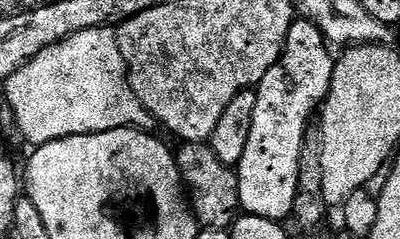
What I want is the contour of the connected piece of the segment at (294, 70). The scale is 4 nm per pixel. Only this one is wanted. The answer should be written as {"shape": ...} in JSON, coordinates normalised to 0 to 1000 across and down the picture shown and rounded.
{"shape":[[[740,75],[730,96],[718,167],[708,192],[703,238],[663,305],[638,381],[643,456],[633,456],[633,540],[623,540],[623,594],[613,607],[613,657],[603,657],[593,728],[598,736],[598,858],[615,895],[663,908],[690,925],[715,921],[733,887],[733,841],[743,824],[743,724],[753,674],[753,623],[768,569],[768,536],[780,527],[778,477],[795,469],[808,418],[823,389],[823,356],[833,339],[838,247],[828,230],[830,201],[793,121],[768,79]]]}

